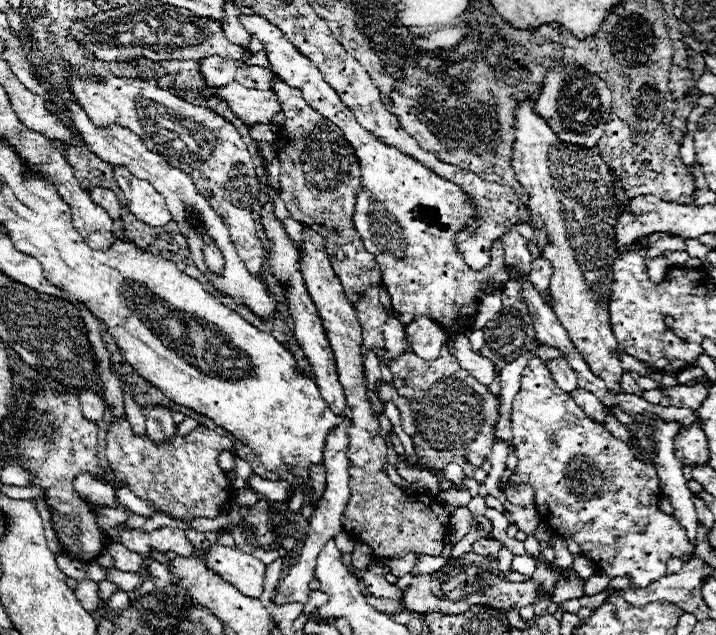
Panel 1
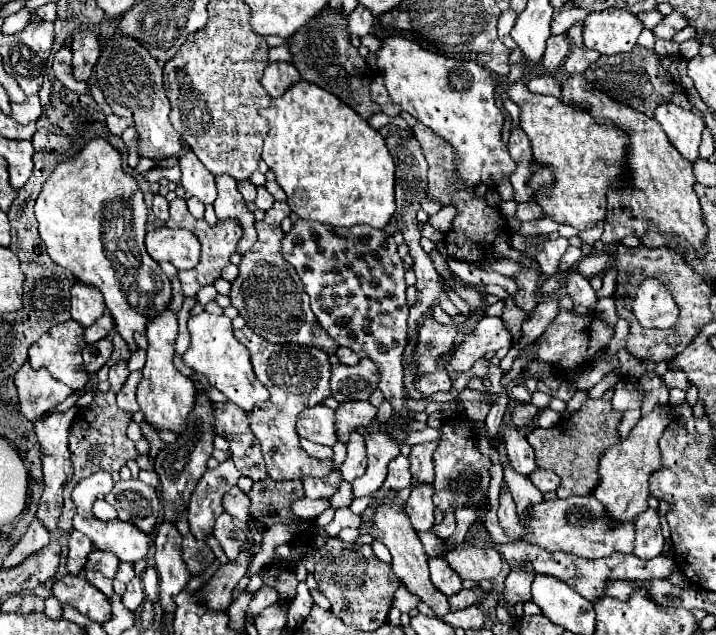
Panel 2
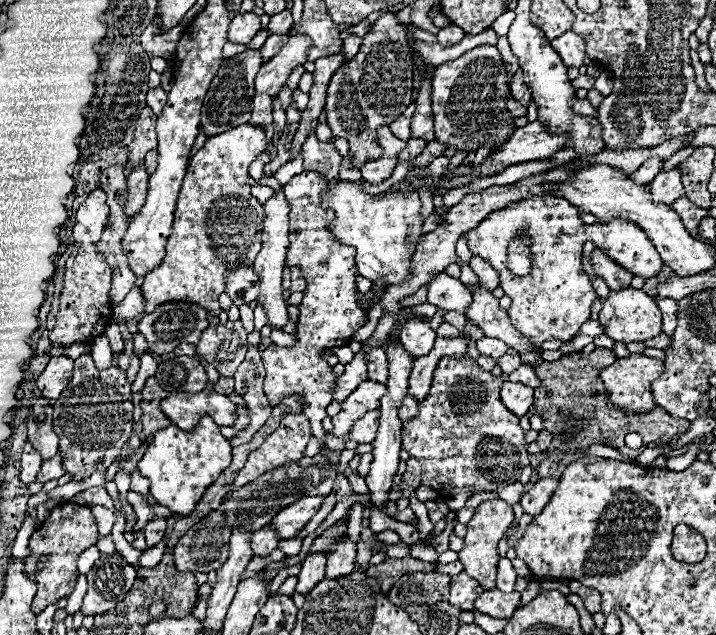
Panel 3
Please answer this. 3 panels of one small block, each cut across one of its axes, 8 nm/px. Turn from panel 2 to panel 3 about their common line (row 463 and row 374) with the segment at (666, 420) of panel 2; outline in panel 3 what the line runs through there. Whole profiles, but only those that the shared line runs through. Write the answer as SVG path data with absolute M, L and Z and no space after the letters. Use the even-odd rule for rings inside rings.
M632 354L630 358L618 358L612 366L604 368L604 370L600 372L600 378L602 378L602 382L604 382L604 388L606 388L612 404L614 404L618 410L642 414L642 412L652 412L652 410L656 408L656 402L654 402L654 398L652 398L650 384L652 384L652 380L656 380L662 372L664 372L664 362L662 362L662 360L648 358L648 356L640 356L640 354Z

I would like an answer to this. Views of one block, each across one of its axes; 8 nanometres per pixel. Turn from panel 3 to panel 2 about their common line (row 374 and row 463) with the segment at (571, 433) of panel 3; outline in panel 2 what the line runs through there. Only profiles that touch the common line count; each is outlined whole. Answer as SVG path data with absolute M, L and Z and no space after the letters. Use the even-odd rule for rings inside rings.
M608 390L600 400L588 400L578 412L568 416L568 424L564 428L564 418L552 428L534 428L528 434L528 442L536 454L536 462L544 470L552 470L560 474L562 484L558 488L558 498L568 496L588 496L600 482L598 466L600 454L620 440L617 427L622 415L612 408L612 394Z

